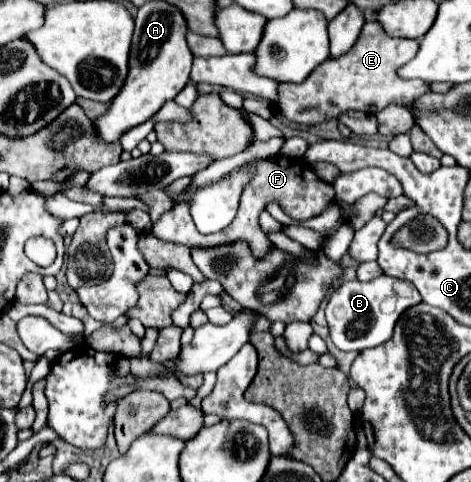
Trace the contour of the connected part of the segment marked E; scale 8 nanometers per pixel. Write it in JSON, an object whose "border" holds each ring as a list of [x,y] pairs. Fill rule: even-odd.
{"border":[[[367,22],[361,30],[357,44],[339,58],[329,58],[319,64],[305,82],[279,84],[279,108],[283,116],[297,124],[319,124],[329,118],[337,118],[345,110],[363,110],[377,114],[389,104],[409,104],[415,98],[427,94],[431,84],[405,80],[397,76],[397,70],[407,64],[419,50],[417,40],[391,38],[379,22]]]}

